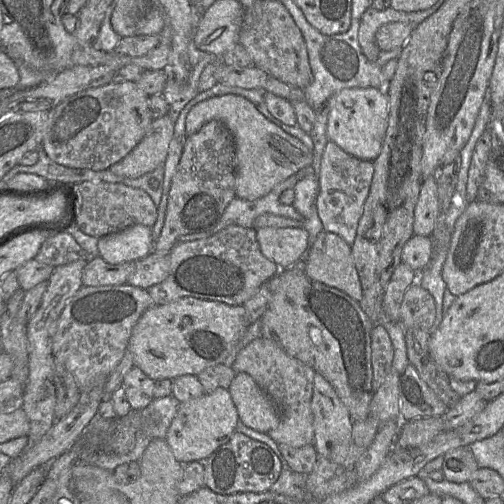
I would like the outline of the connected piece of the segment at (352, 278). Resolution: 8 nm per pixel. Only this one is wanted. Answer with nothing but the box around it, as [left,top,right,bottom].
[303,230,362,301]

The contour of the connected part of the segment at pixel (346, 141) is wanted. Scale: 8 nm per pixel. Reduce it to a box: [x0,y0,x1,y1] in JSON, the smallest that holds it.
[328,88,389,161]

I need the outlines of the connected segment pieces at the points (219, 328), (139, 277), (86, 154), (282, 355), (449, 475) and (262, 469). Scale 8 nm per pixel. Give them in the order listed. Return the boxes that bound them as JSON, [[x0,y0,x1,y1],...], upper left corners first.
[[127,297,248,381],[127,251,170,289],[41,81,153,171],[231,337,315,447],[441,446,479,483],[204,431,282,495]]

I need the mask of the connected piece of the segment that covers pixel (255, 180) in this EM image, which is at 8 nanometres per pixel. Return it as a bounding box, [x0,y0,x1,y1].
[186,94,312,200]

